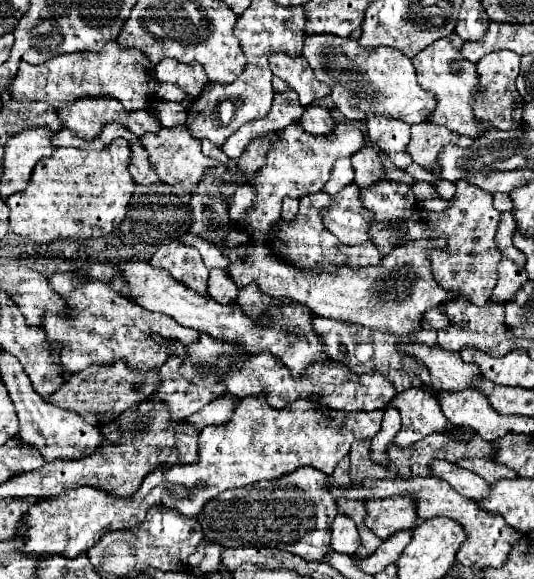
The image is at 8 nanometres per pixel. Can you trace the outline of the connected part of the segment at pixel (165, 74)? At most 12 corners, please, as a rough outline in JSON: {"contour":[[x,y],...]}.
{"contour":[[173,57],[155,65],[159,83],[197,97],[209,83],[201,65]]}

